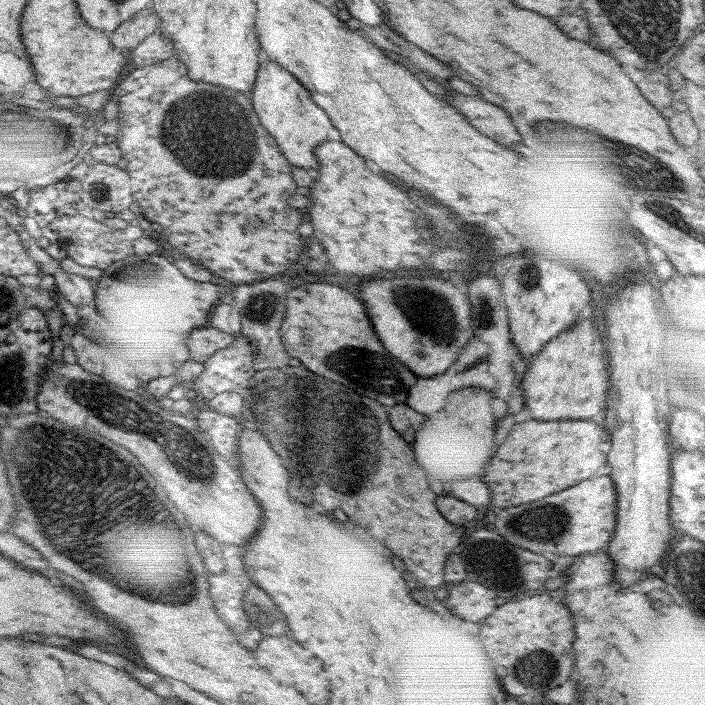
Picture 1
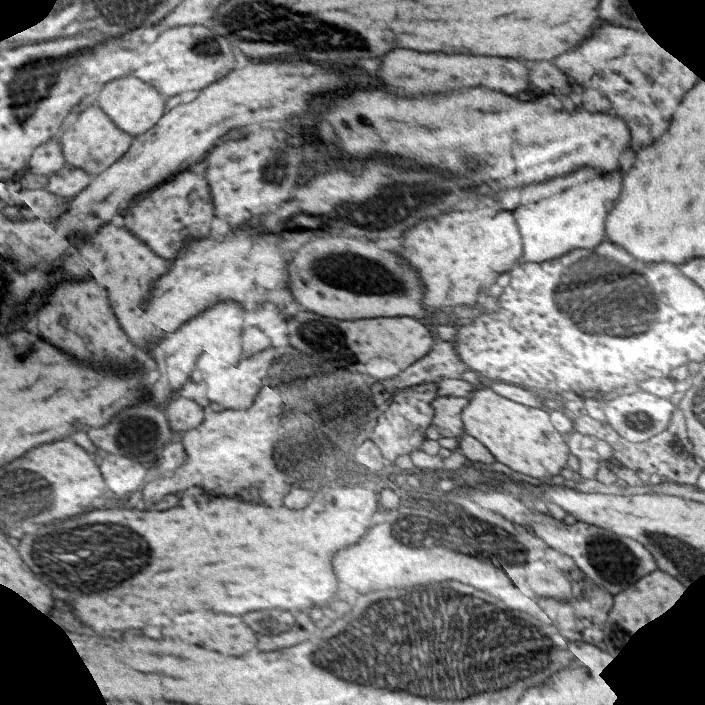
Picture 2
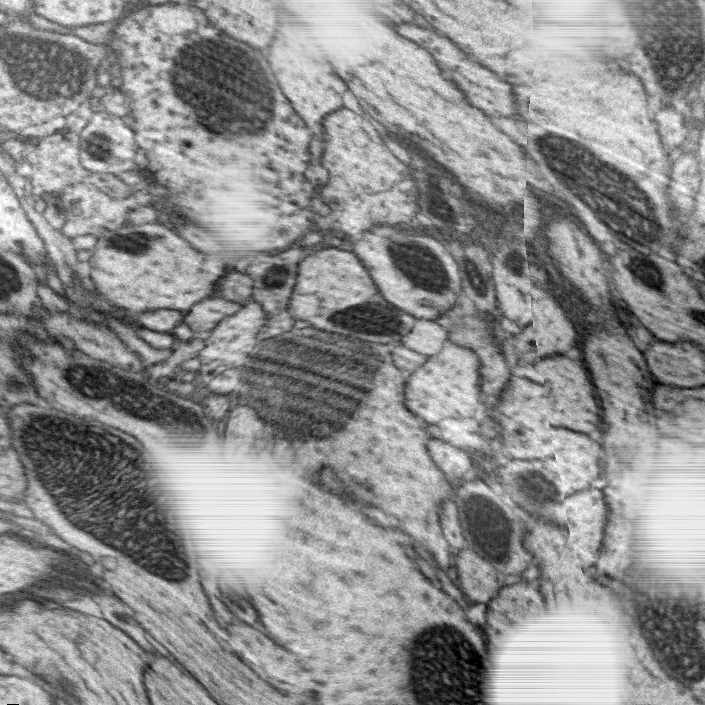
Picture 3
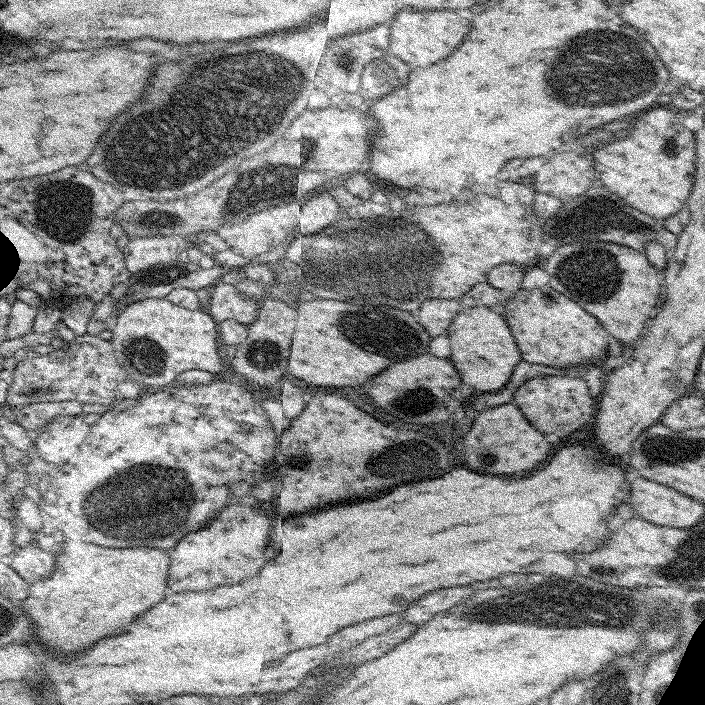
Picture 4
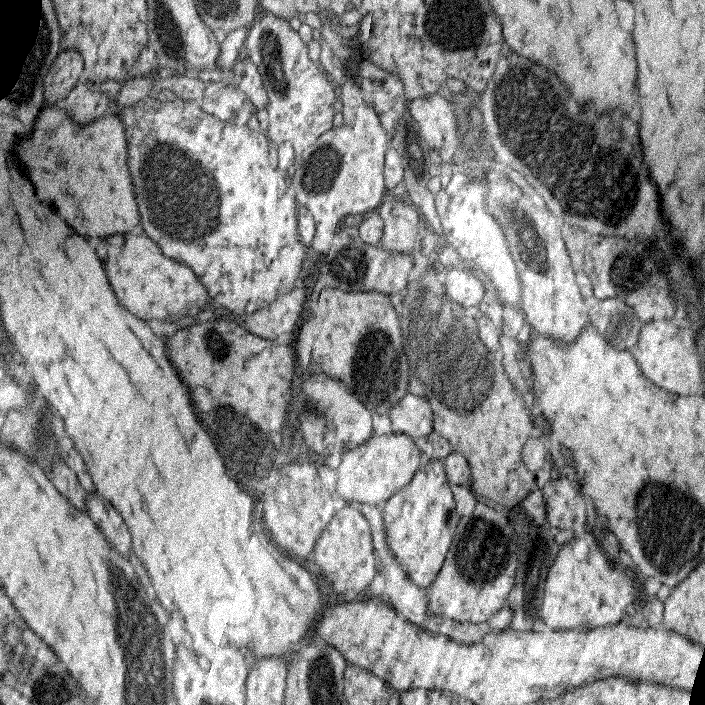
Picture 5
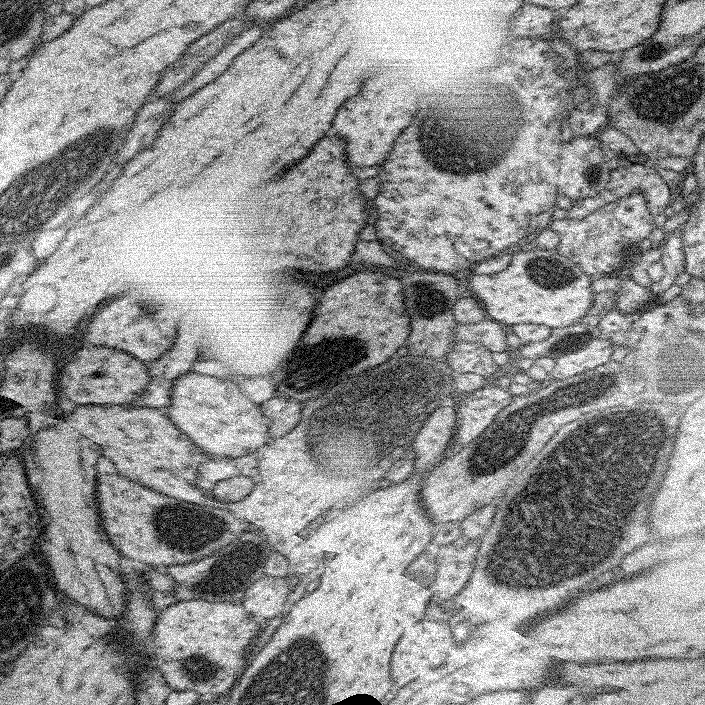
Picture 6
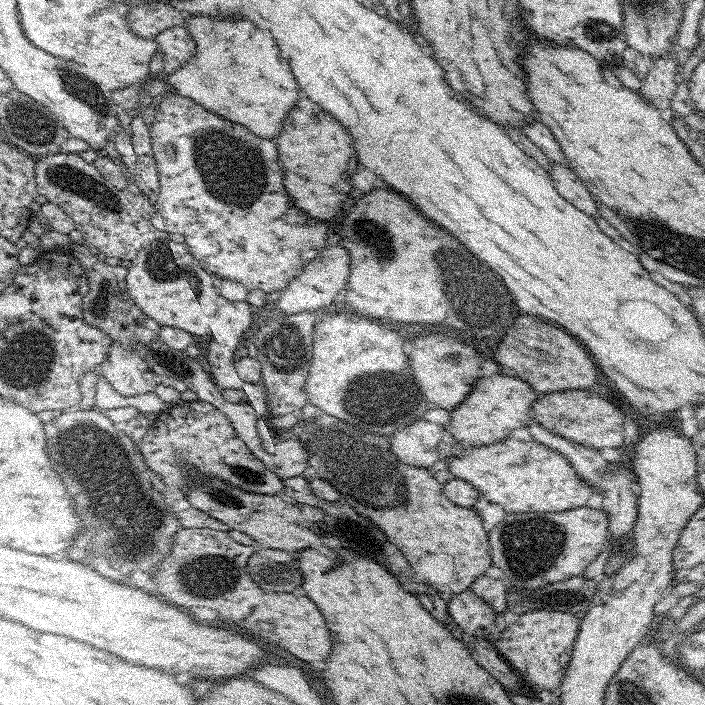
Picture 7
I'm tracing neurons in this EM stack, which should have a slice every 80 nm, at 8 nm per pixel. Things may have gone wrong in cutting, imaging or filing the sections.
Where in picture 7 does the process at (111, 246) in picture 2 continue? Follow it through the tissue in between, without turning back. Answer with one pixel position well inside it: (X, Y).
(527, 477)

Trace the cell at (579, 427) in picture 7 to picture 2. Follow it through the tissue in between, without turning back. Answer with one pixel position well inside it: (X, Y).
(168, 214)

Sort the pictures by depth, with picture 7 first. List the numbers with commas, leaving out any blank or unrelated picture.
7, 5, 4, 6, 1, 3, 2

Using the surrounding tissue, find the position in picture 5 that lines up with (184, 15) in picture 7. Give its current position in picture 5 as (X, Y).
(48, 107)

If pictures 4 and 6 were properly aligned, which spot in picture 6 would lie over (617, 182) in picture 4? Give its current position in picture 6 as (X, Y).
(221, 613)

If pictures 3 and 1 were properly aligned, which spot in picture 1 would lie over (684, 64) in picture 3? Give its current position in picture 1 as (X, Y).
(659, 49)

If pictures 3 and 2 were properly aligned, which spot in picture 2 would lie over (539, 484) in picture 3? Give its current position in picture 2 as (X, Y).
(115, 360)

